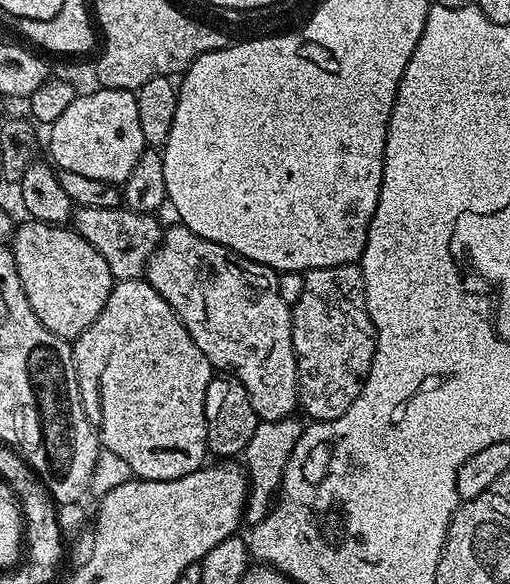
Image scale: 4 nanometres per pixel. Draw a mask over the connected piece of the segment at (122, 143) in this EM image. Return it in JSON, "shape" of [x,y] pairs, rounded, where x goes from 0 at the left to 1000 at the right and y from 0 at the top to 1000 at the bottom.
{"shape":[[[186,151],[180,161],[157,159],[112,199],[108,209],[98,211],[100,223],[100,269],[116,291],[153,295],[159,301],[175,301],[175,308],[206,308],[237,315],[261,295],[261,281],[269,281],[269,267],[284,255],[284,245],[276,233],[276,204],[269,199],[269,171],[265,161],[255,154],[212,154],[208,151]]]}

